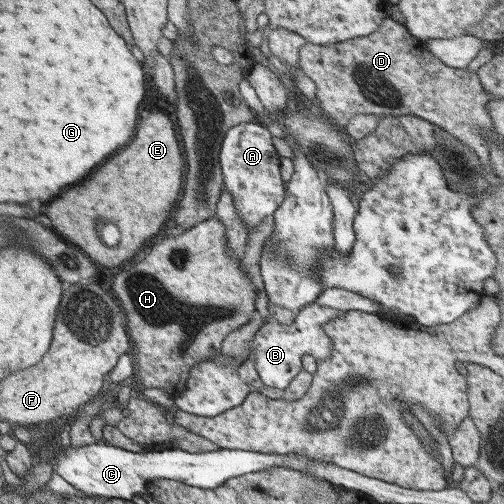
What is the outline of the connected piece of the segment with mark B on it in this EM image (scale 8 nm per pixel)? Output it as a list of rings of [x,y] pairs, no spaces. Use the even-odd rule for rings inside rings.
[[[315,301],[297,312],[296,320],[290,324],[283,324],[272,318],[265,321],[249,342],[249,352],[253,350],[255,368],[262,382],[271,388],[286,390],[292,384],[293,379],[305,369],[305,356],[313,356],[317,360],[331,358],[334,342],[323,326],[337,317],[342,317],[345,313],[345,310],[329,308]]]

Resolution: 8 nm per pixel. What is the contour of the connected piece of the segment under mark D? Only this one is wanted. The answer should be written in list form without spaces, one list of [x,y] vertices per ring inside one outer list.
[[[388,17],[371,35],[335,44],[317,45],[308,42],[300,50],[299,68],[316,84],[318,89],[316,103],[319,108],[341,128],[349,124],[349,119],[359,114],[379,117],[412,115],[421,118],[442,128],[478,156],[486,172],[484,179],[490,184],[488,190],[495,189],[501,183],[502,180],[492,170],[487,144],[486,132],[492,128],[488,103],[493,96],[485,93],[485,88],[478,81],[475,73],[469,73],[466,68],[458,69],[444,65],[432,55],[430,46],[409,33],[403,24]]]

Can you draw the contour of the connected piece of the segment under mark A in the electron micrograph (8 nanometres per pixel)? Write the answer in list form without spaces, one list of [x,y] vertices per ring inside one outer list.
[[[262,121],[241,123],[229,130],[221,146],[221,166],[224,168],[226,190],[234,196],[237,213],[248,228],[259,226],[267,216],[273,217],[286,201],[282,160],[273,146],[273,137]]]

